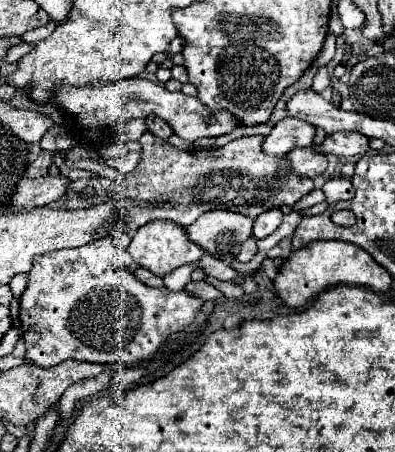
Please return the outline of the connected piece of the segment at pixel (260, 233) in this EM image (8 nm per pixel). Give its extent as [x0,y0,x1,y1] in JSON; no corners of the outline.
[254,209,284,239]

